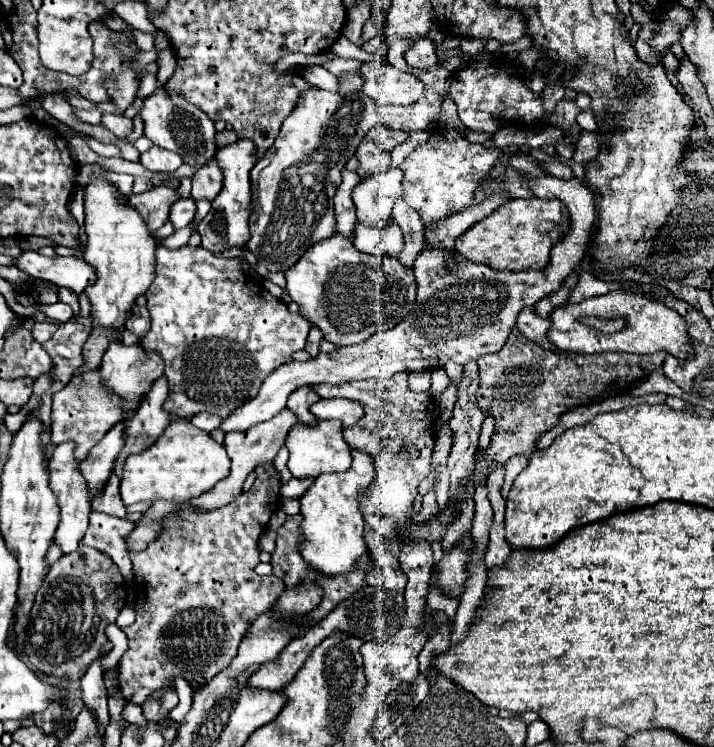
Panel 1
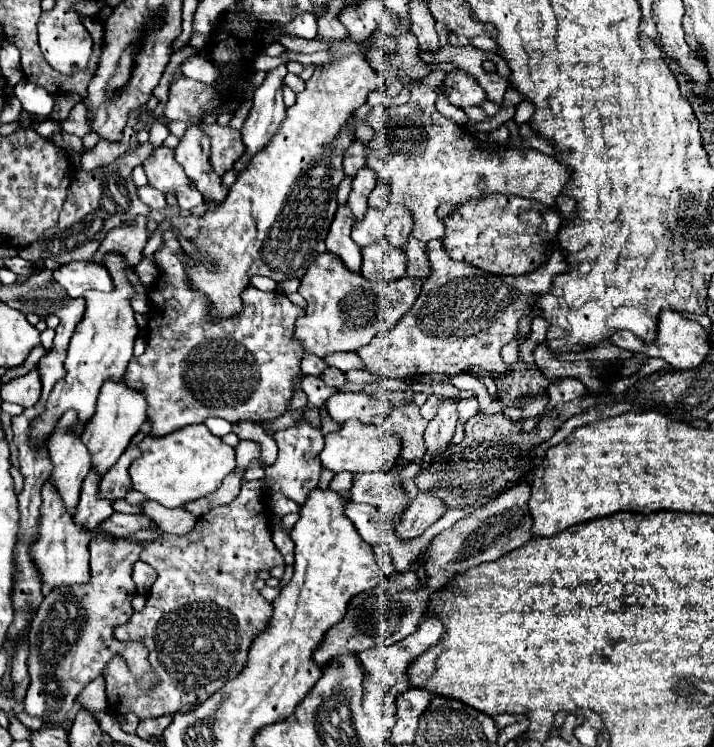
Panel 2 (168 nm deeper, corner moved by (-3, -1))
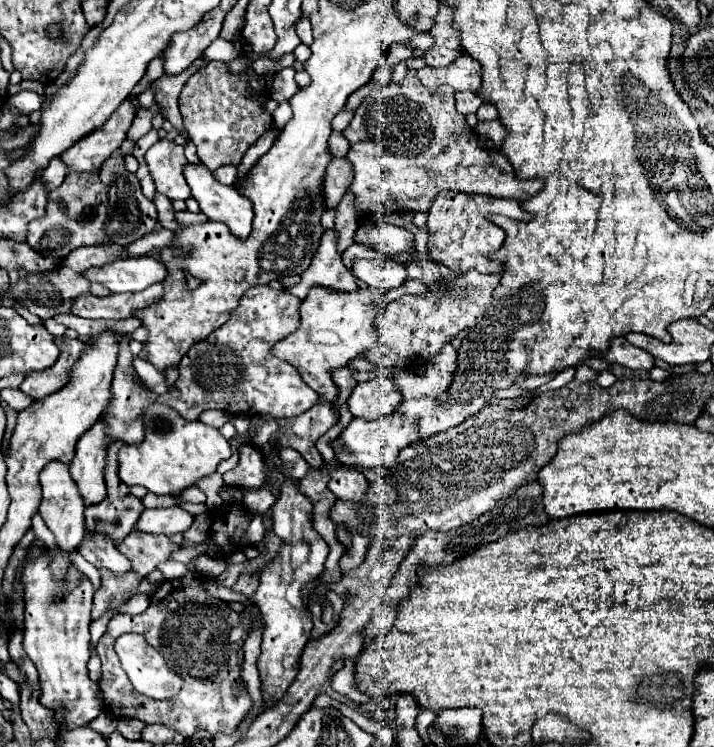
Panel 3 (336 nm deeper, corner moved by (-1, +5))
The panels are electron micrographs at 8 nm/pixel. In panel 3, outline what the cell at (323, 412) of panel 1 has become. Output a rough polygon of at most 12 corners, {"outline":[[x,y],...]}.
{"outline":[[390,378],[358,384],[352,416],[374,420],[394,412],[400,388]]}

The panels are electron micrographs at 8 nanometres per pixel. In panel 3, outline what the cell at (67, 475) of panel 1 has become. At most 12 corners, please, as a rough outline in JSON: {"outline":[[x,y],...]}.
{"outline":[[48,554],[26,566],[24,650],[42,706],[88,726],[104,696],[88,678],[92,584],[66,600]]}

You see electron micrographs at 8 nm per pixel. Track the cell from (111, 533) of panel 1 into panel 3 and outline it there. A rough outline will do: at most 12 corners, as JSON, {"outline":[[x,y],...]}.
{"outline":[[144,510],[138,530],[146,534],[186,532],[194,516],[186,510]]}

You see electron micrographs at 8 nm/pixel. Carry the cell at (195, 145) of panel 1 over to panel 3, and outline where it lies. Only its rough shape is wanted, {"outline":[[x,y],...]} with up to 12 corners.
{"outline":[[186,166],[202,212],[240,240],[252,230],[252,204],[204,166]]}

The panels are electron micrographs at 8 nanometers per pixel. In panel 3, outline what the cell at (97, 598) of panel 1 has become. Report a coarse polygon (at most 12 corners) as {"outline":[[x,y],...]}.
{"outline":[[102,572],[102,588],[94,594],[92,620],[120,608],[140,576]]}

